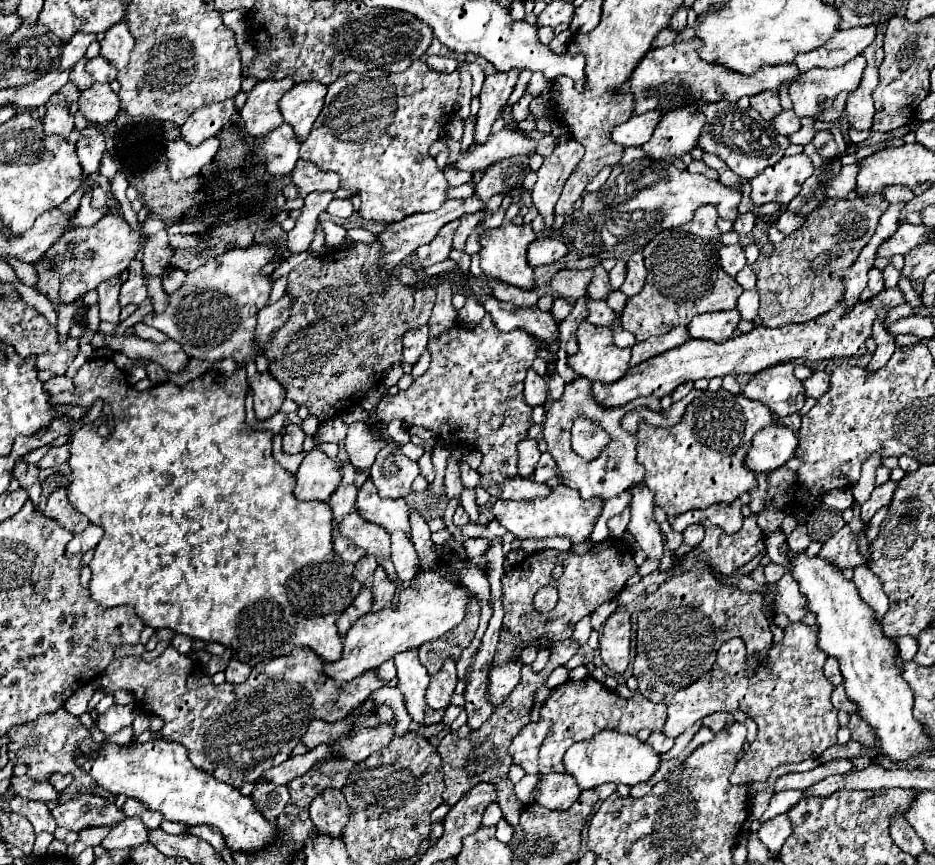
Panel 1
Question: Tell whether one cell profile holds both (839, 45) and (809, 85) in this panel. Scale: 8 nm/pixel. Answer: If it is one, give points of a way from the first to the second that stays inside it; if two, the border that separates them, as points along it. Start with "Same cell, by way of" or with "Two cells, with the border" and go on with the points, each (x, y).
Two cells, with the border (803, 73), (812, 68), (830, 69), (844, 65), (862, 53)

